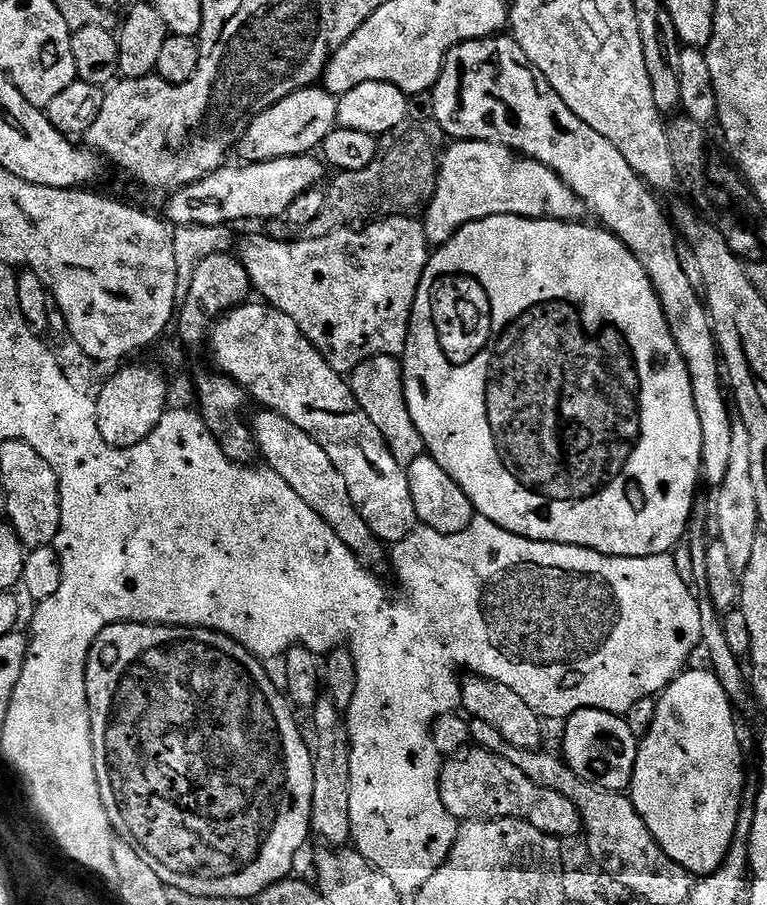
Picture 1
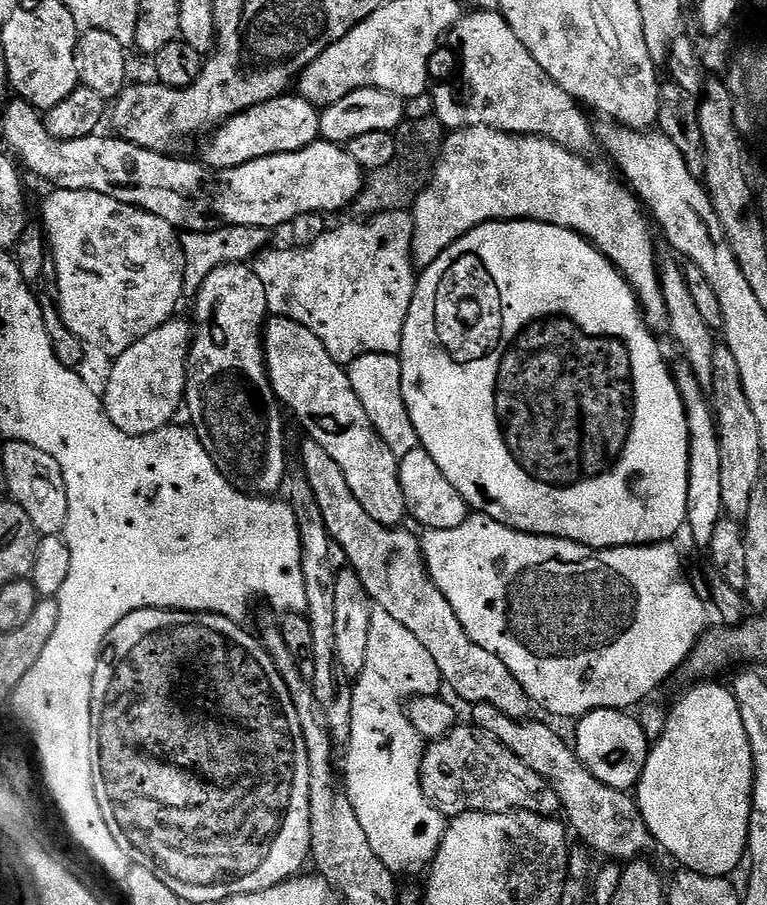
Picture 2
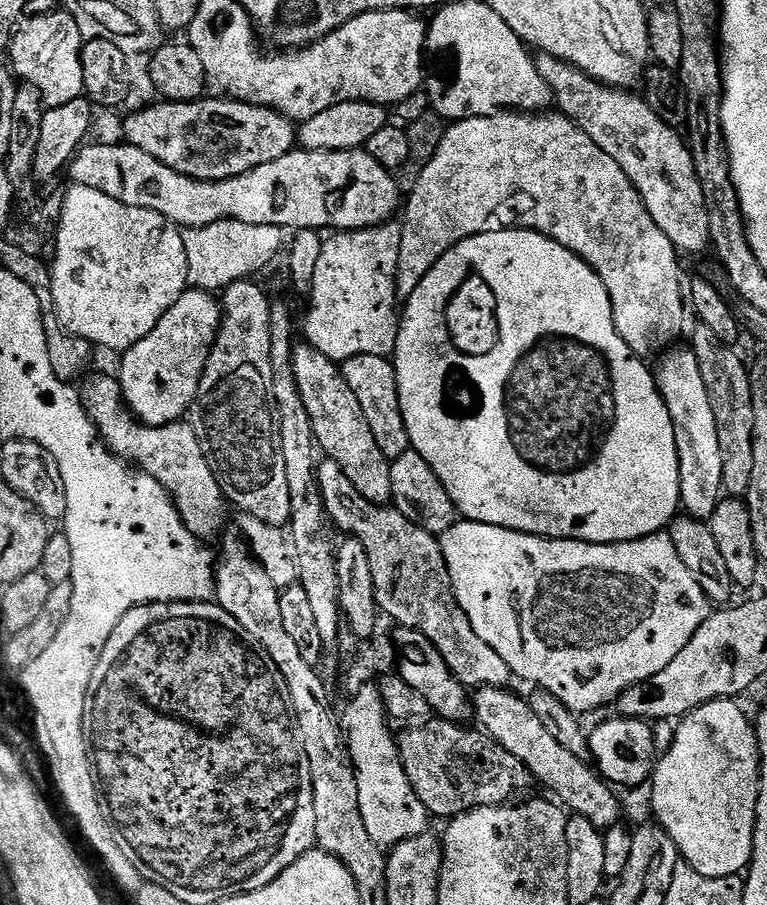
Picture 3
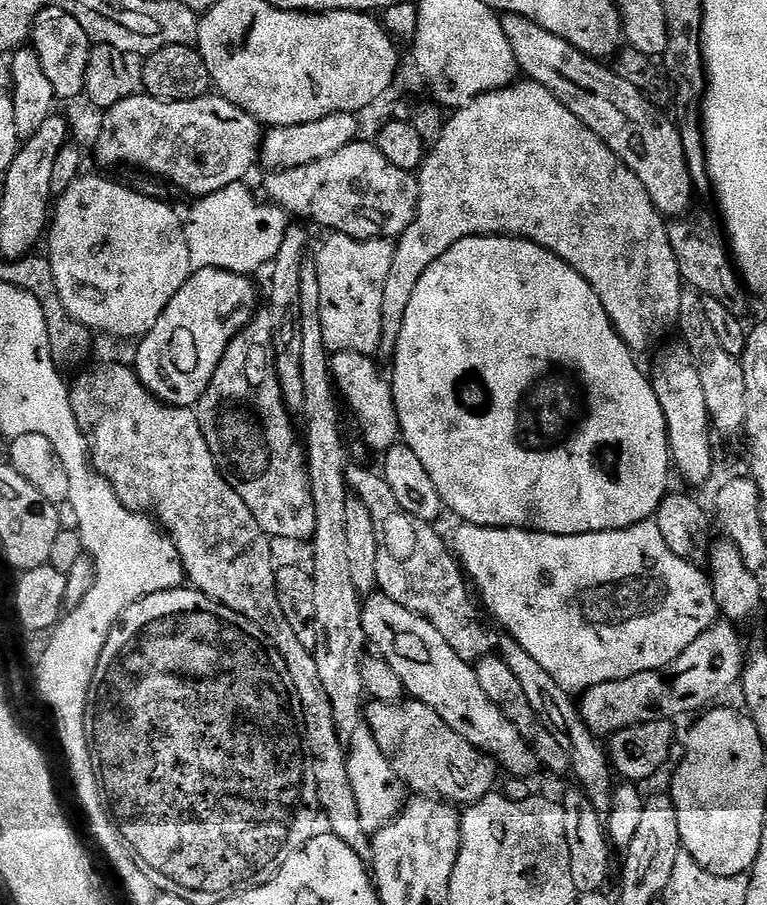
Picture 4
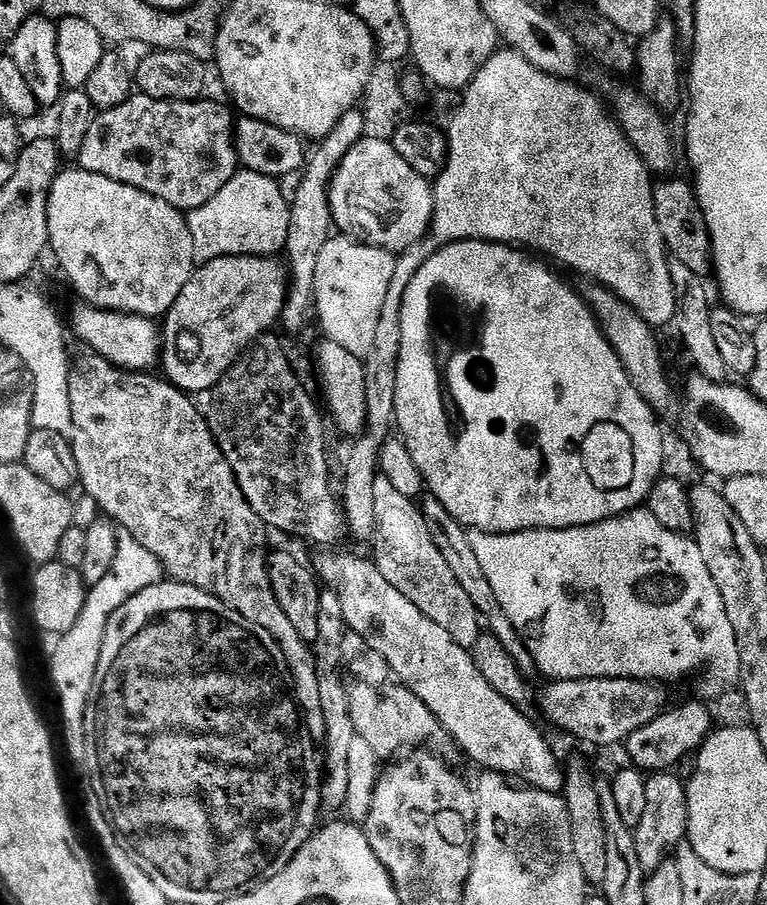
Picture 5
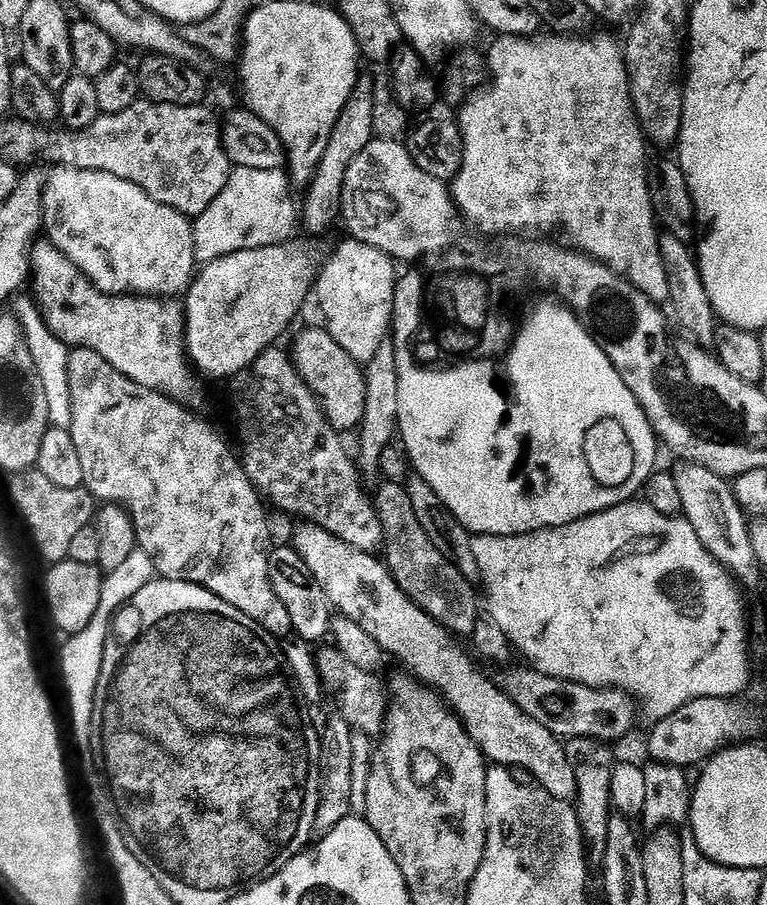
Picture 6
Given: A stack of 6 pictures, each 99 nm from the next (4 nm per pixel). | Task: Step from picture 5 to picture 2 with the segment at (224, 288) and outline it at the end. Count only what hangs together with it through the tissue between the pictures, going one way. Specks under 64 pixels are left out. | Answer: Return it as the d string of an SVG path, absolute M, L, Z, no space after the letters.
M181 318L167 320L158 330L150 330L146 338L134 342L121 356L111 361L112 369L108 372L108 381L102 387L104 409L114 426L122 430L122 434L145 436L156 432L159 428L167 428L173 423L176 411L181 411L185 403L184 388L188 385L188 351L192 349L194 328Z

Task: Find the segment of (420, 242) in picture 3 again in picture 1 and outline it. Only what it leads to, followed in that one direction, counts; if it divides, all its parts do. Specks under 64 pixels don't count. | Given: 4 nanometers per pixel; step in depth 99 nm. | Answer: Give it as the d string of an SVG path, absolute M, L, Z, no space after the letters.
M458 140L449 143L444 149L444 155L440 157L440 176L436 180L436 193L426 206L422 223L429 245L439 246L448 243L462 226L482 218L521 216L527 220L580 222L585 219L584 212L586 214L585 204L568 189L566 182L562 182L562 178L554 170L542 166L542 162L530 160L527 156L519 155L511 148L494 142Z

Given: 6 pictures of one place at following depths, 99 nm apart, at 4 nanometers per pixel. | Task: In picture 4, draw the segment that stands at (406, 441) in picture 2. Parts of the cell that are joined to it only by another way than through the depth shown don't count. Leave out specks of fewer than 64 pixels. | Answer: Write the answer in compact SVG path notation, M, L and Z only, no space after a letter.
M334 352L330 356L332 362L332 382L339 399L352 411L364 440L377 454L392 449L401 439L398 410L394 402L392 385L387 375L380 373L373 357L366 352Z

